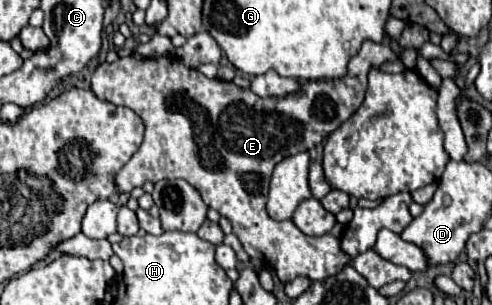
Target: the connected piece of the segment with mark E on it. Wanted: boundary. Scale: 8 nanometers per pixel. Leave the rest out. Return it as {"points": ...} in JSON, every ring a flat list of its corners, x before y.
{"points":[[365,42,361,50,351,58,349,72,345,78,337,80,307,80,303,82,301,90,283,98,259,98,251,90,243,90,235,86,233,82,223,80,211,80,203,76,199,70,189,70,183,66,177,58,161,56,161,58,121,58,113,64,103,62,97,66,91,88,93,92,107,102,113,102,117,106,125,106,133,110,145,124,145,140,139,146,139,150,131,156,131,160,119,170,115,182,121,192,131,192,135,186,143,186,143,182,151,180,163,180,163,178,183,178,187,180,203,198,203,202,217,210,221,216,229,218,233,232,243,244,243,250,251,258,259,258,261,262,269,264,281,282,289,282,297,276,307,276,311,280,325,280,333,274,337,274,345,264,351,264,359,274,367,278,367,282,373,288,381,288,395,280,409,280,411,272,405,266,397,266,385,258,381,258,375,250,367,250,365,254,359,254,357,258,347,258,339,248,339,238,331,234,323,236,307,236,303,234,293,222,277,222,271,220,265,202,267,202,267,190,269,180,275,164,279,164,283,158,299,154,303,150,311,150,317,144,321,144,327,134,337,130,359,106,361,106,367,89,367,74,371,68,381,66,389,60,397,60,397,54,385,46,375,42]]}

